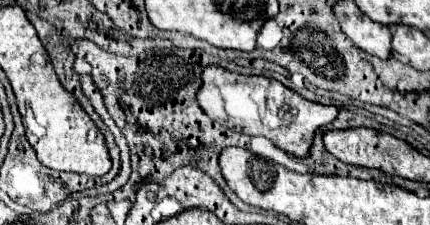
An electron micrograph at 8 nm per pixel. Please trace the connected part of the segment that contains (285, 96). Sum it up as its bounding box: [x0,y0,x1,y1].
[197,66,339,158]

